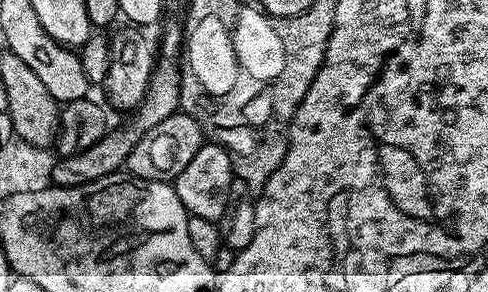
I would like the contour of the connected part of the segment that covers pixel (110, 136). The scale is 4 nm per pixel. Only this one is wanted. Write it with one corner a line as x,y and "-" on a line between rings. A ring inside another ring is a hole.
169,26
163,34
162,42
159,42
159,57
154,63
152,77
149,80
148,90
144,100
139,105
135,113
130,117
131,122
115,130
110,129
91,148
87,148
81,153
68,154
56,159
52,166
51,184
61,187
77,187
85,183
94,182
104,175
114,174
120,171
128,161
131,149
142,139
147,132
160,121
175,114
180,109
181,88
183,77
179,72
177,58
179,48
183,46
183,30
177,26

